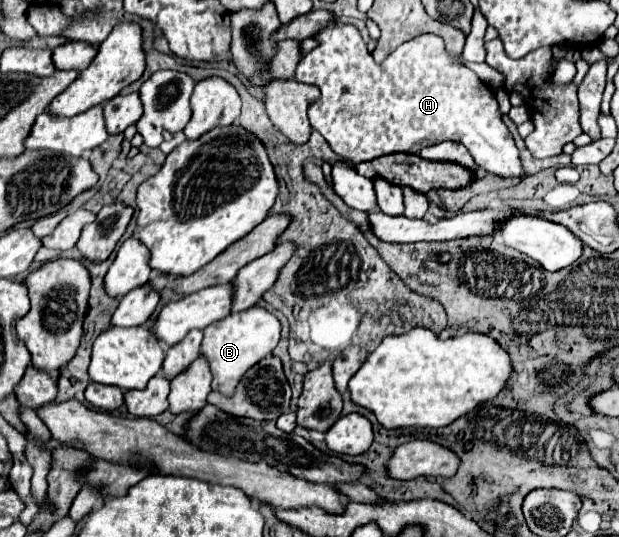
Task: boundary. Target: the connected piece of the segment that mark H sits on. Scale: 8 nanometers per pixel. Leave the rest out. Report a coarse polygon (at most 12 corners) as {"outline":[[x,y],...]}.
{"outline":[[332,21],[296,67],[350,163],[452,139],[526,177],[490,87],[420,35],[374,63]]}

